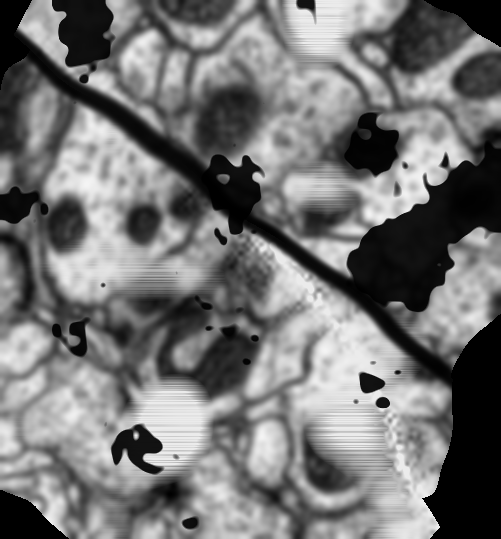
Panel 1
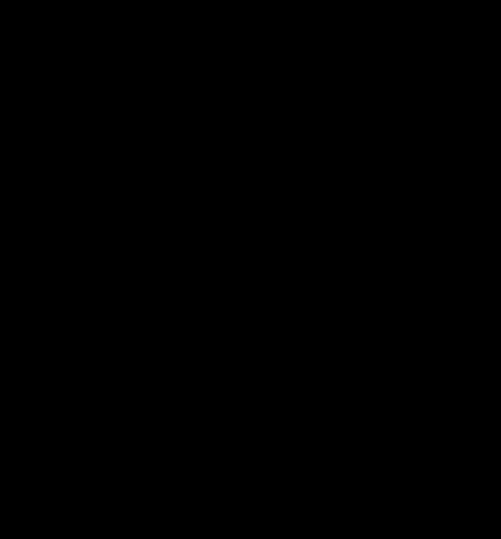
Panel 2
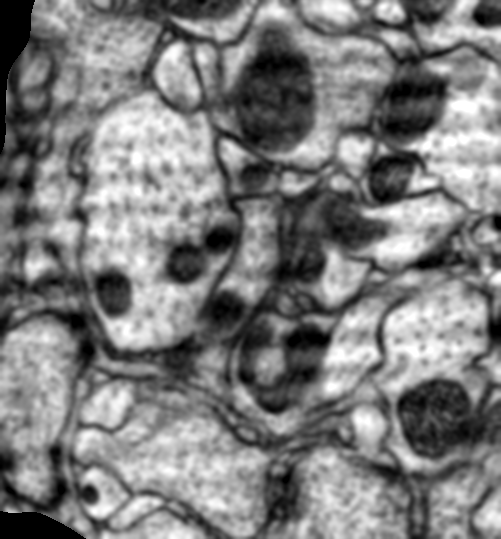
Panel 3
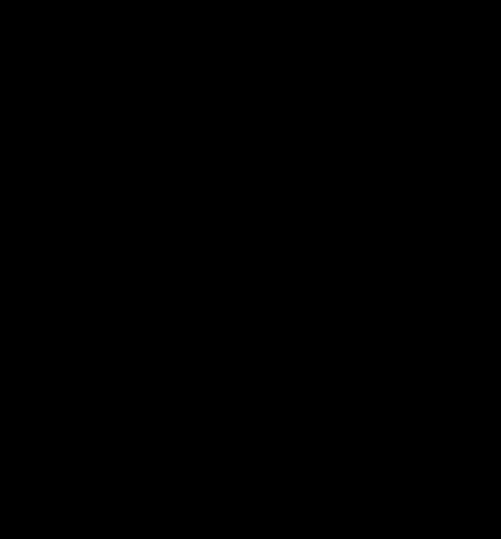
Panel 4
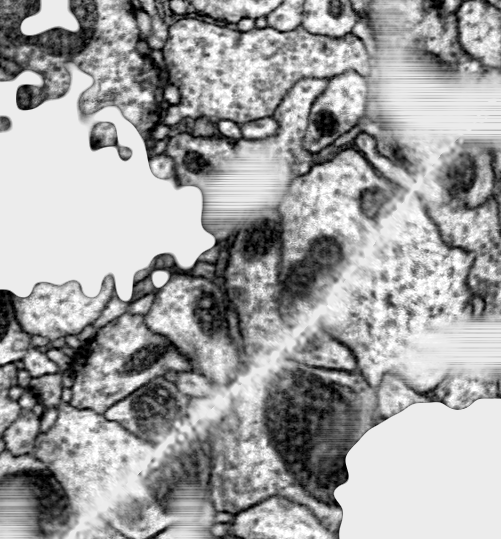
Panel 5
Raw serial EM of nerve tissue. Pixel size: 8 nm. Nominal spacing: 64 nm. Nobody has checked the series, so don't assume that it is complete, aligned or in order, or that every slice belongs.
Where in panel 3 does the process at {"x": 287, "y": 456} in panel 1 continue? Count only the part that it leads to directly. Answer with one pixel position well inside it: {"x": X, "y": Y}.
{"x": 368, "y": 422}

